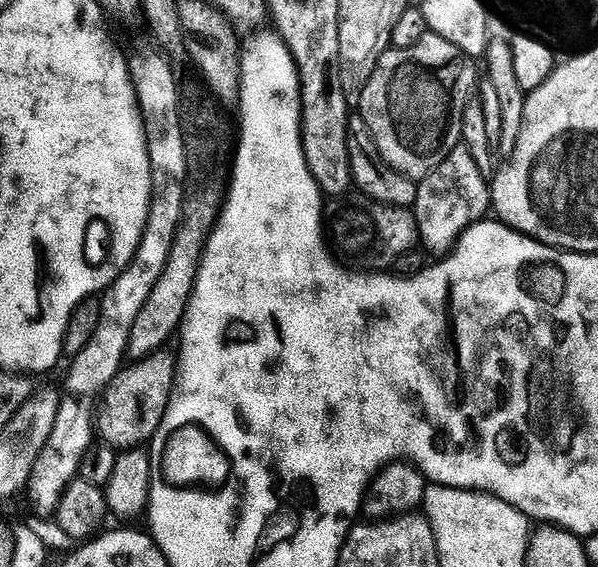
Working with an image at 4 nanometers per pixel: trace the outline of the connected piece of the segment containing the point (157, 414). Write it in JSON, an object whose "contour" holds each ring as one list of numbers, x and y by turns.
{"contour":[[158,351,142,361,126,364,100,394,101,406,95,409,96,436,118,451,136,449,152,441,173,398,178,372,178,358,169,351]]}

